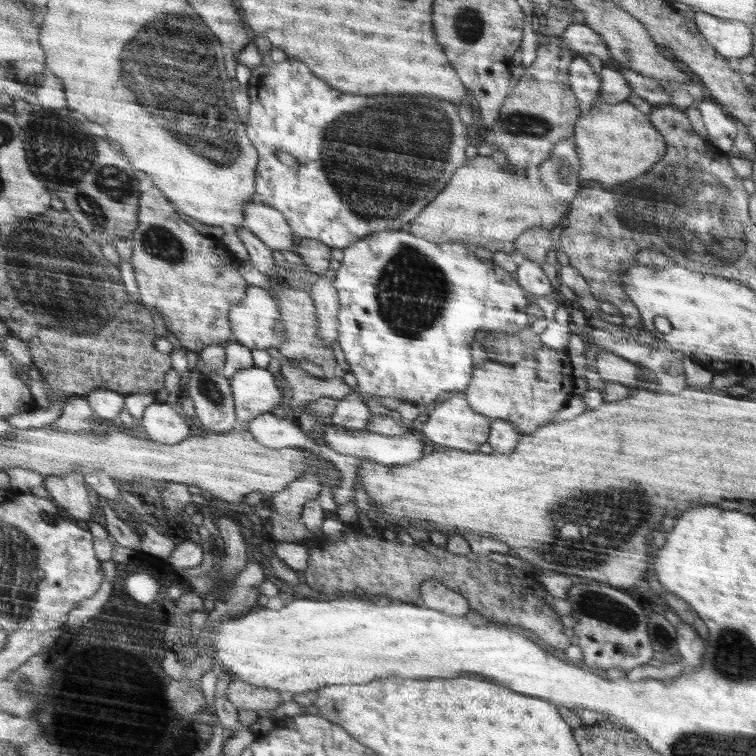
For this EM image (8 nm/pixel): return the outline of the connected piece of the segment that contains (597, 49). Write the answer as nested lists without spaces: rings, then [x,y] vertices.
[[[581,20],[570,25],[563,32],[562,39],[575,56],[586,58],[588,54],[595,54],[603,63],[612,57],[604,37]]]

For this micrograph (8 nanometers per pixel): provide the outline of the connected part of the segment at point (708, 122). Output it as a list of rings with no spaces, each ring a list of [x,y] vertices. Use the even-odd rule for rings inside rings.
[[[702,101],[697,108],[702,114],[709,141],[725,153],[729,152],[739,132],[734,117],[724,114],[721,104],[715,101]]]

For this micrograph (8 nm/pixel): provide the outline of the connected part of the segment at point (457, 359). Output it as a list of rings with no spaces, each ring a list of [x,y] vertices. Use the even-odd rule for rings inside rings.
[[[394,230],[394,232],[384,232],[384,234],[372,234],[372,238],[363,238],[343,249],[344,257],[340,262],[340,267],[332,273],[332,284],[338,290],[340,306],[338,312],[338,342],[344,352],[349,372],[356,377],[358,387],[355,388],[364,399],[372,399],[372,396],[386,396],[386,398],[400,398],[404,403],[412,403],[417,406],[422,404],[432,404],[442,392],[454,392],[460,390],[461,393],[467,390],[471,383],[472,374],[476,366],[472,363],[470,346],[474,342],[474,334],[478,330],[504,331],[508,334],[522,333],[524,330],[532,329],[536,334],[544,332],[544,329],[554,320],[554,308],[558,304],[554,302],[554,295],[538,296],[524,290],[520,282],[512,280],[511,272],[502,270],[493,260],[482,262],[476,254],[468,252],[464,242],[450,241],[450,244],[434,244],[428,242],[426,238],[413,235],[410,230]]]

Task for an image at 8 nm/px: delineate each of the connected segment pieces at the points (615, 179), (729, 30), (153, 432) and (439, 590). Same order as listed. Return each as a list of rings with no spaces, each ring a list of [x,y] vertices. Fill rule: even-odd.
[[[627,100],[616,104],[600,103],[587,113],[582,113],[579,119],[573,138],[580,164],[580,187],[590,180],[596,180],[602,184],[599,188],[612,189],[646,174],[667,154],[666,139],[655,129],[649,115]]]
[[[695,10],[693,18],[699,24],[699,31],[724,57],[741,59],[752,52],[755,37],[746,24],[717,18],[700,10]]]
[[[154,402],[144,410],[139,429],[146,432],[150,440],[167,445],[178,444],[191,437],[188,419],[181,416],[170,404]]]
[[[435,578],[423,582],[422,600],[424,606],[432,607],[432,609],[439,610],[444,614],[464,617],[470,612],[470,603],[466,597],[440,584]]]

